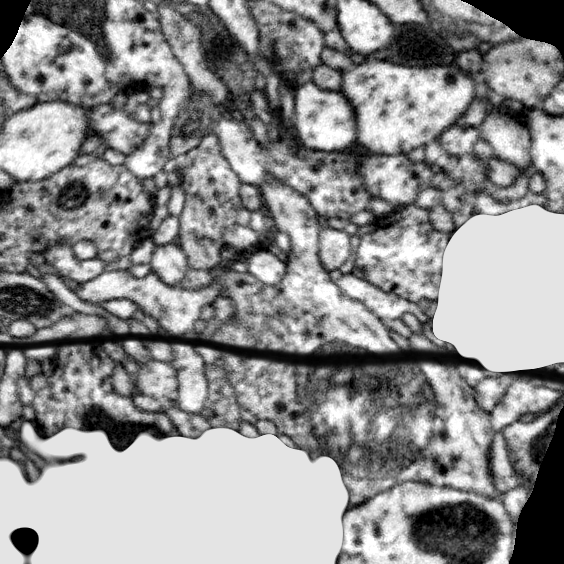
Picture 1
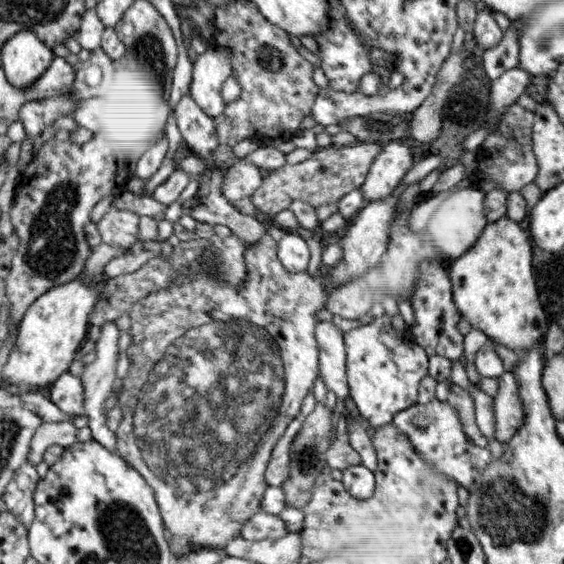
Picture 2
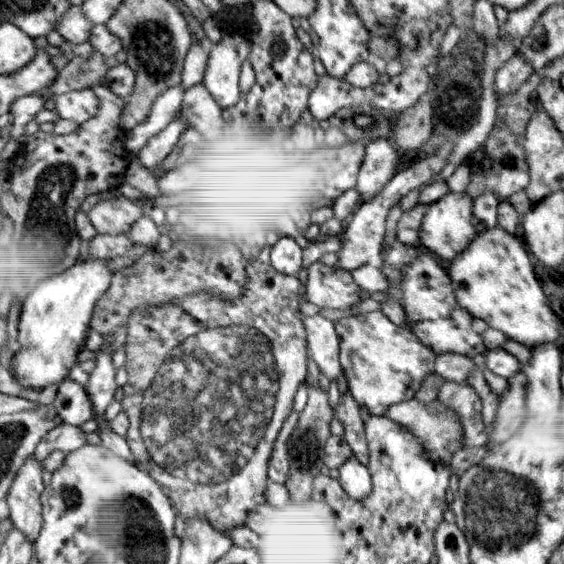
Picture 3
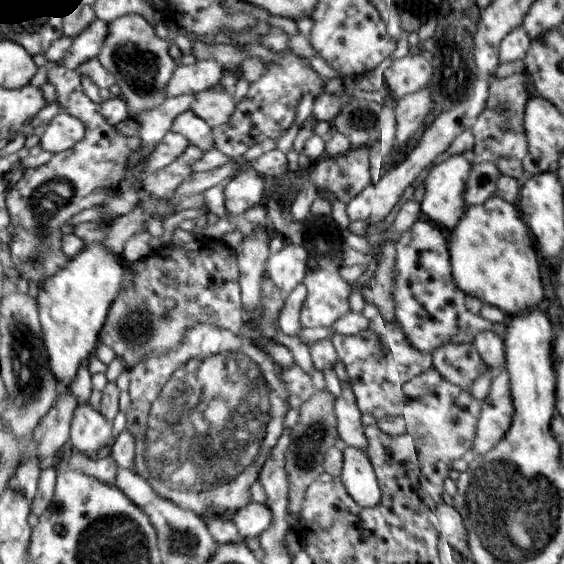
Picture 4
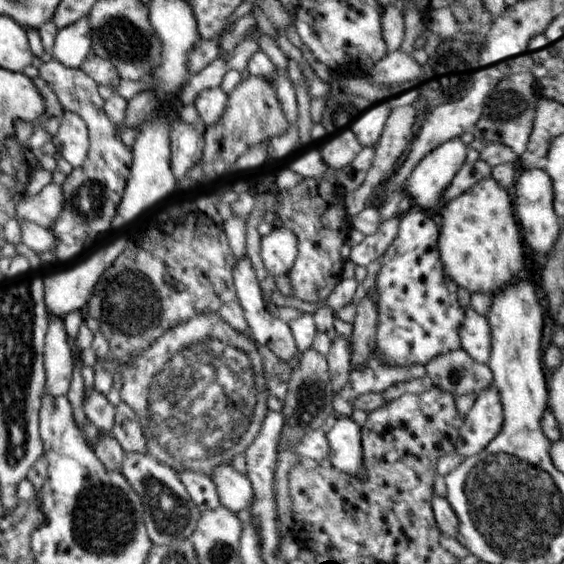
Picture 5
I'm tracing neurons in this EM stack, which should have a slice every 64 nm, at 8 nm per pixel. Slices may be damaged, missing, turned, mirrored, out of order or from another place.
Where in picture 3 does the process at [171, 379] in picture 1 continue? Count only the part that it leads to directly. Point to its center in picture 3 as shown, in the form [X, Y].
[114, 217]

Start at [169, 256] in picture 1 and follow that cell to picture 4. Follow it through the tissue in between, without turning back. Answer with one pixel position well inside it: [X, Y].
[245, 192]

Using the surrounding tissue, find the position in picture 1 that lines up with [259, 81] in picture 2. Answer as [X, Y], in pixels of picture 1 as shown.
[89, 218]

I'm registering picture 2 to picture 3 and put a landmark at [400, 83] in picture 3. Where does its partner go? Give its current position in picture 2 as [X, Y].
[407, 89]

